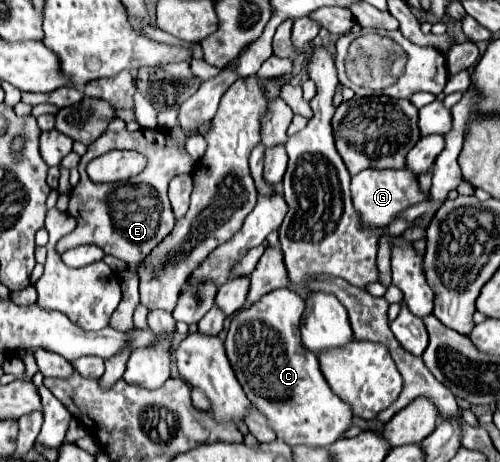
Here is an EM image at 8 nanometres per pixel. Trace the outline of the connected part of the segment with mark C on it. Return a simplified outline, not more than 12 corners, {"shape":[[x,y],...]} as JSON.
{"shape":[[289,288],[233,316],[247,398],[289,446],[329,446],[351,406],[299,338]]}

